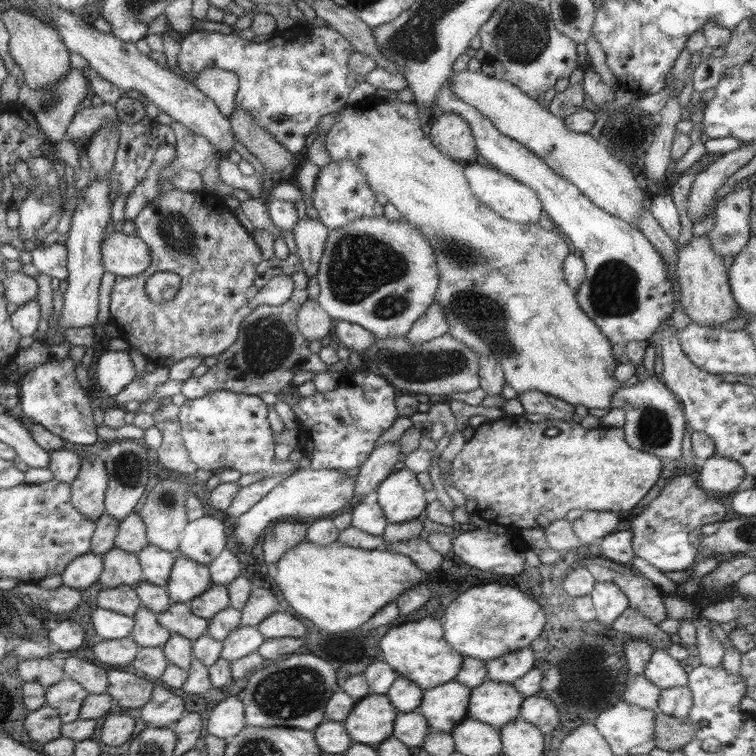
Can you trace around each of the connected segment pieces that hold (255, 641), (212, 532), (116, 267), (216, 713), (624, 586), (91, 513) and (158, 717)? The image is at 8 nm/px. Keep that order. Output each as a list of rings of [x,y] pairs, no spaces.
[[[237,626],[223,638],[219,658],[229,663],[239,660],[255,652],[263,641],[263,636],[255,626]]]
[[[203,515],[185,525],[177,549],[189,560],[208,565],[225,548],[227,533],[223,520]]]
[[[110,227],[100,245],[101,263],[108,273],[121,278],[134,278],[150,265],[148,247],[137,235],[123,234],[119,227]]]
[[[227,696],[211,710],[205,730],[216,738],[231,740],[245,726],[244,706],[237,696]]]
[[[599,564],[586,565],[586,569],[593,575],[596,582],[611,582],[611,584],[619,586],[619,590],[627,597],[629,608],[639,610],[639,614],[648,618],[654,625],[659,624],[667,618],[662,590],[654,582],[636,572],[631,566],[627,565],[626,567],[628,567],[627,572],[617,572]]]
[[[90,454],[79,466],[70,484],[70,502],[79,514],[96,521],[104,513],[104,491],[108,476],[103,456]]]
[[[155,682],[150,698],[140,707],[141,720],[149,727],[171,727],[185,713],[179,692]]]

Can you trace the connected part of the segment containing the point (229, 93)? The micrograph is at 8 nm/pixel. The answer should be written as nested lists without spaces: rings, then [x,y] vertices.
[[[207,67],[194,74],[193,84],[207,97],[213,99],[219,112],[229,118],[235,107],[238,76],[231,71]]]

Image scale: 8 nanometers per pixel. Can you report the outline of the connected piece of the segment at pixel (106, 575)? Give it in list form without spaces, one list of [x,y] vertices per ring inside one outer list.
[[[113,547],[102,554],[102,570],[98,578],[102,587],[115,588],[119,584],[134,586],[141,581],[143,575],[136,553]]]

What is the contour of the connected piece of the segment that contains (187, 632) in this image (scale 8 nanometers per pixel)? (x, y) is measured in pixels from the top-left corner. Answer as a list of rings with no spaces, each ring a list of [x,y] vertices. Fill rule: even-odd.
[[[172,602],[165,612],[156,613],[156,620],[170,633],[179,634],[191,642],[205,634],[208,621],[199,616],[193,616],[188,603]]]

